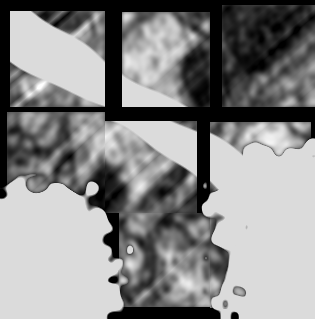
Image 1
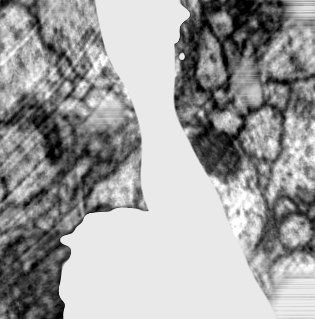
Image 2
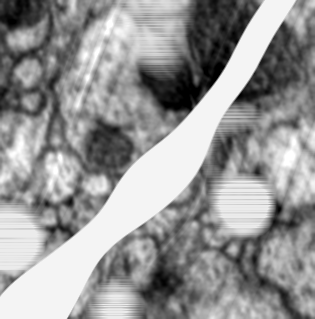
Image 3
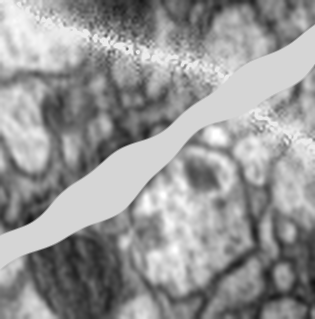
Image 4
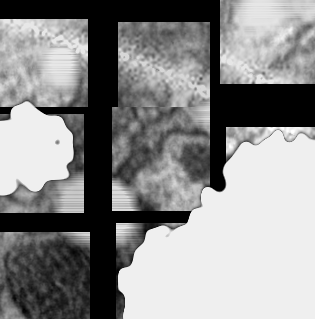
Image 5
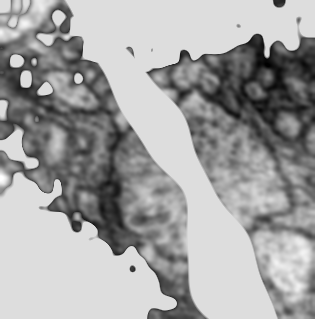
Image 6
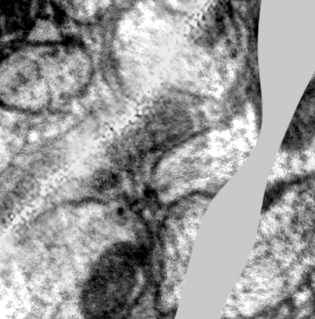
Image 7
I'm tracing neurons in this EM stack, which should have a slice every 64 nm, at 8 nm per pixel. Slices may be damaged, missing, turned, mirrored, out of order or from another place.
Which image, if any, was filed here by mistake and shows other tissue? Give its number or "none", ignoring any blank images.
7

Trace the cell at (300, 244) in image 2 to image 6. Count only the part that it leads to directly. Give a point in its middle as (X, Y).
(287, 126)

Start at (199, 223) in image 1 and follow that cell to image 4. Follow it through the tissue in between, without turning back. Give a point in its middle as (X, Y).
(124, 73)

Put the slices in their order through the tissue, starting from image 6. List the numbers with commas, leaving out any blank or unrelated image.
6, 4, 5, 3, 2, 1

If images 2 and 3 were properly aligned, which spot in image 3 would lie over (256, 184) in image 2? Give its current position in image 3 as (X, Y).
(62, 121)

